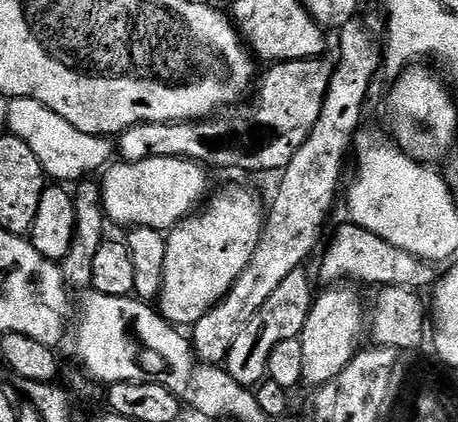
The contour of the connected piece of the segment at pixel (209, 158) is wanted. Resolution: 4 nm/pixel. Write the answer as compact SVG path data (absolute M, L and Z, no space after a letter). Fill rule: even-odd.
M324 57L304 58L290 62L274 62L268 67L265 75L260 75L252 95L253 103L238 105L220 116L210 116L204 120L191 122L144 122L131 127L119 138L119 154L126 162L138 162L150 156L158 158L188 158L190 162L199 162L206 167L234 166L237 170L274 170L280 172L303 148L307 136L311 136L311 128L315 128L315 120L319 120L319 112L323 112L323 100L327 96L327 88L331 84L334 63L325 62Z

